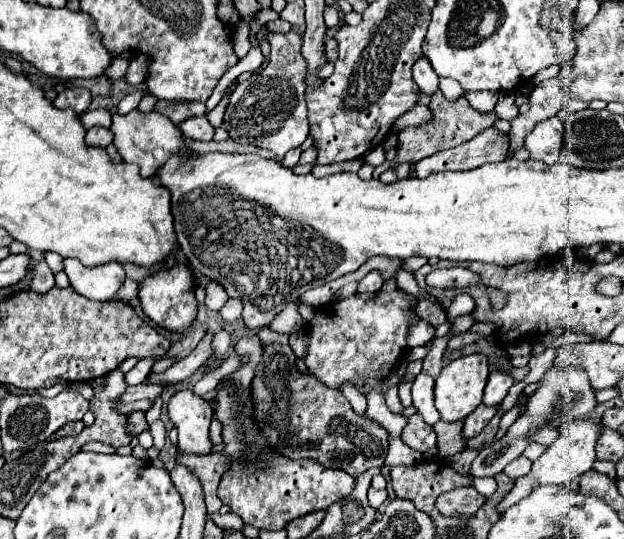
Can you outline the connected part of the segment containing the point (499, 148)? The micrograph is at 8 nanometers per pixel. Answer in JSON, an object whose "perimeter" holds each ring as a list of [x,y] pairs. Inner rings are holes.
{"perimeter":[[[496,127],[480,131],[474,139],[448,151],[424,157],[414,165],[416,177],[428,177],[438,171],[468,171],[484,163],[504,161],[508,153],[508,135]]]}

